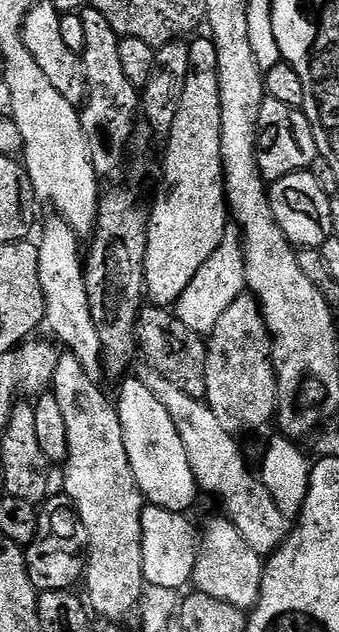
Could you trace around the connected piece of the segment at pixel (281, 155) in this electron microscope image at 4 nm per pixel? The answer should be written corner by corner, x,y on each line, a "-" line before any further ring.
265,97
256,120
256,159
260,174
268,184
307,171
318,162
314,132
301,107

